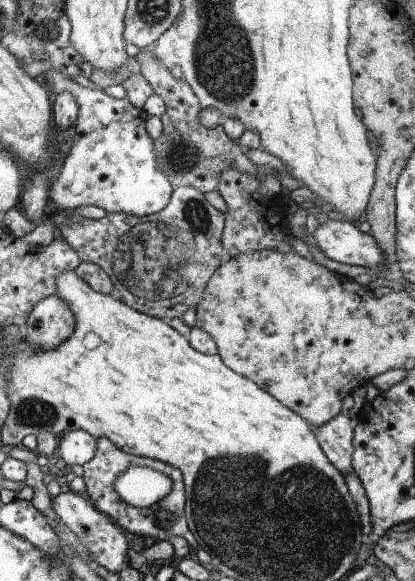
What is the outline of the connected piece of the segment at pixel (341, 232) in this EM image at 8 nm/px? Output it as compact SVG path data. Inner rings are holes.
M327 220L317 227L313 235L324 255L337 263L368 268L384 263L382 251L374 237L361 232L357 223Z

